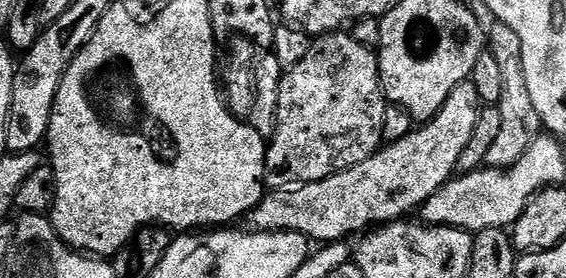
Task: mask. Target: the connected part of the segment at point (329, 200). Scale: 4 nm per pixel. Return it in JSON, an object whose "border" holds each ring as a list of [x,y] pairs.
{"border":[[[468,80],[456,84],[456,88],[452,88],[452,96],[444,100],[444,108],[440,108],[440,112],[436,112],[436,116],[430,121],[421,123],[411,130],[408,136],[404,136],[404,140],[383,145],[372,156],[368,156],[368,160],[347,170],[336,172],[324,180],[263,193],[260,204],[248,215],[249,221],[254,221],[253,229],[258,232],[287,230],[304,235],[311,243],[325,244],[349,239],[351,237],[349,234],[361,235],[369,231],[372,224],[385,224],[405,219],[409,215],[406,214],[409,210],[417,211],[422,203],[427,202],[441,186],[445,186],[451,178],[455,177],[460,152],[464,152],[468,140],[472,140],[478,111],[483,105],[476,92],[476,84]]]}

